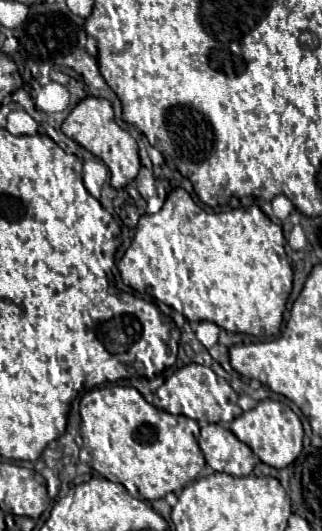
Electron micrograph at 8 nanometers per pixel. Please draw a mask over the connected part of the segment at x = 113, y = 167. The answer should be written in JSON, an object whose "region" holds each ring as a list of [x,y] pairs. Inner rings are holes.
{"region":[[[84,97],[74,109],[72,113],[66,117],[66,121],[62,123],[62,131],[74,139],[76,143],[80,143],[84,149],[88,149],[90,153],[94,153],[96,157],[100,157],[108,169],[110,169],[110,183],[112,187],[120,189],[124,185],[128,185],[130,181],[134,181],[134,177],[138,175],[140,169],[140,159],[138,159],[138,145],[136,141],[130,137],[128,131],[124,131],[122,127],[116,125],[114,121],[114,111],[108,99],[100,99],[100,97]]]}

